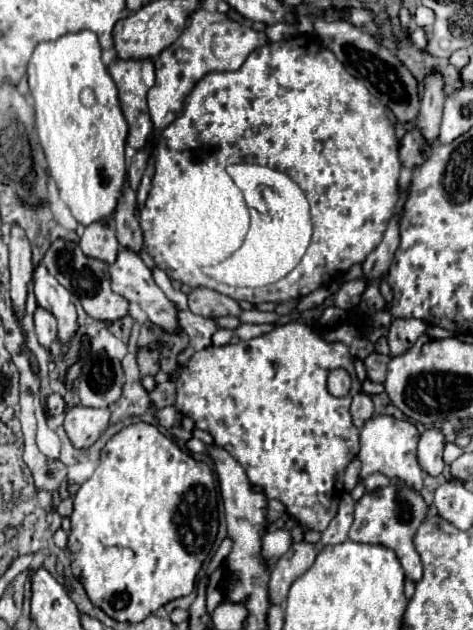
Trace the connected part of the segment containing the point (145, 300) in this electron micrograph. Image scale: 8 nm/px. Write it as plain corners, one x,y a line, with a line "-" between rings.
123,247
123,249
117,253
115,263
107,265
107,269
109,269
109,275
111,275
111,289
113,289
115,293
123,295
127,301
137,303
137,305
147,313
149,321
155,323
155,325
159,325
161,329
165,329
165,331
177,329
177,319
175,319
175,317
177,317
177,309
175,309
175,305
173,305
173,303
165,297
165,293
155,285
155,281
153,281
153,277
151,277
151,269
145,267
145,263
141,261
141,257
139,257
135,251
131,251
129,247

